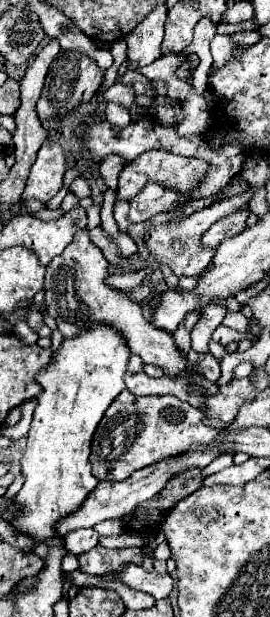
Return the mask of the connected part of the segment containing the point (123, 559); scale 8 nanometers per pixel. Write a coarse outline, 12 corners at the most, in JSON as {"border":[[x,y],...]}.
{"border":[[103,548],[79,556],[87,574],[141,564],[141,548]]}

